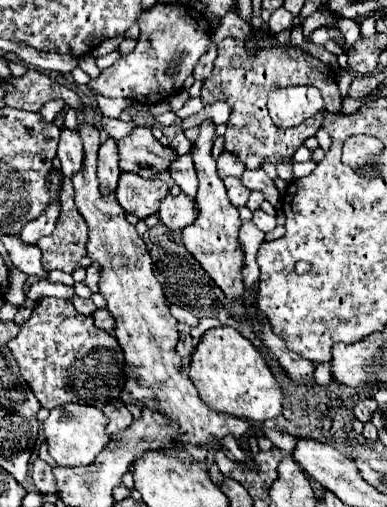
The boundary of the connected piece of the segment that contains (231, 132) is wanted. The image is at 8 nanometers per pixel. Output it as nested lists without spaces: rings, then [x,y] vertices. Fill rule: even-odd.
[[[226,38],[218,42],[218,58],[214,66],[214,74],[202,84],[202,102],[214,104],[218,100],[230,104],[232,112],[228,118],[228,130],[224,136],[224,150],[236,154],[244,162],[246,168],[262,168],[264,162],[272,162],[274,166],[282,162],[292,162],[294,152],[304,144],[306,138],[314,136],[322,124],[322,114],[316,114],[304,120],[300,126],[286,130],[288,138],[282,138],[282,130],[274,128],[272,118],[266,110],[266,96],[270,90],[292,86],[292,84],[306,84],[316,86],[326,102],[328,110],[342,110],[342,96],[338,92],[334,72],[330,66],[314,58],[302,48],[280,44],[274,48],[256,50],[250,54],[244,46],[236,46],[234,38]]]

